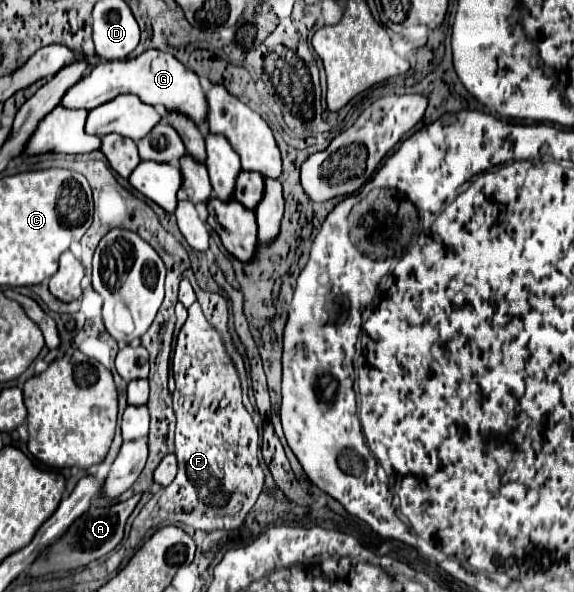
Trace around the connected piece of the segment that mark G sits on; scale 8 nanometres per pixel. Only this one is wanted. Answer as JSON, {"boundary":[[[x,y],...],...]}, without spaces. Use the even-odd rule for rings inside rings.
{"boundary":[[[148,49],[142,55],[126,61],[96,63],[86,77],[82,77],[74,87],[70,87],[64,93],[60,107],[90,111],[106,101],[112,101],[120,93],[132,93],[132,95],[138,95],[144,103],[162,105],[168,111],[172,109],[180,111],[190,119],[194,119],[196,125],[202,125],[206,119],[206,95],[198,81],[198,75],[186,71],[184,65],[178,59],[174,59],[174,55],[158,49]]]}

